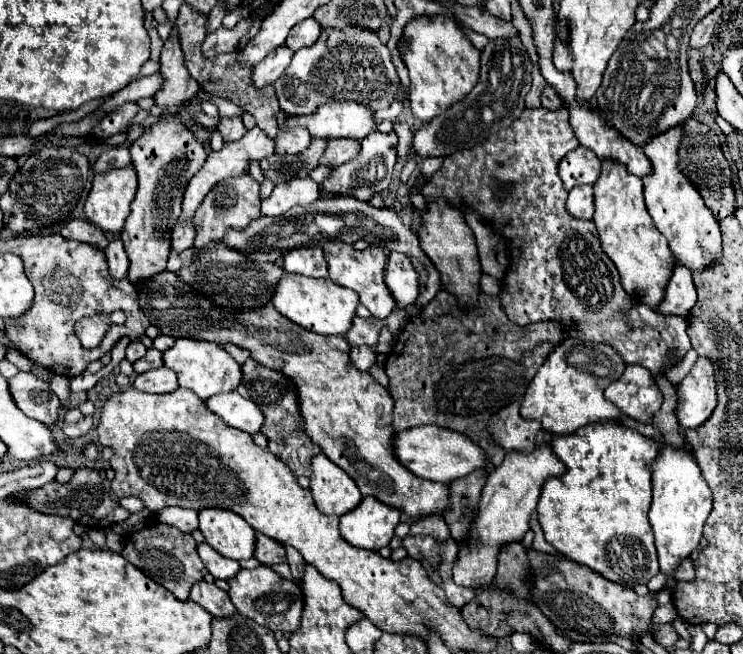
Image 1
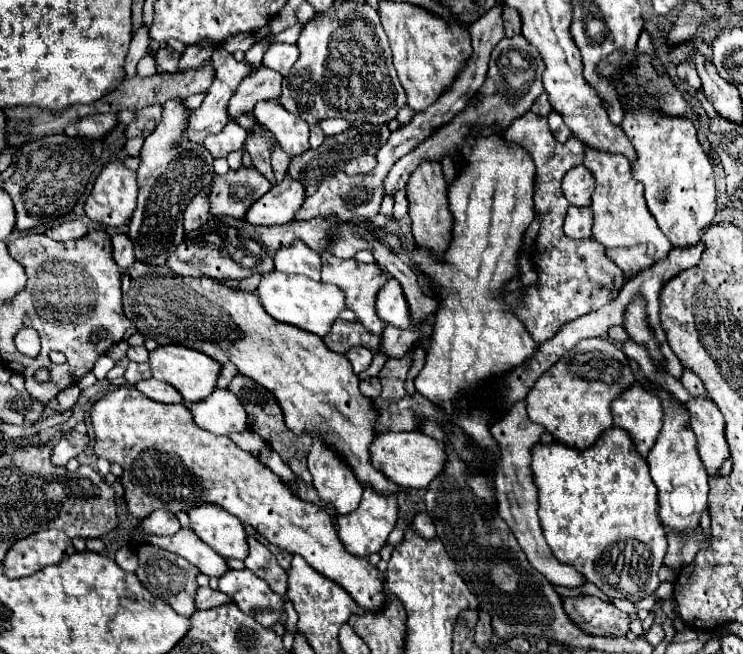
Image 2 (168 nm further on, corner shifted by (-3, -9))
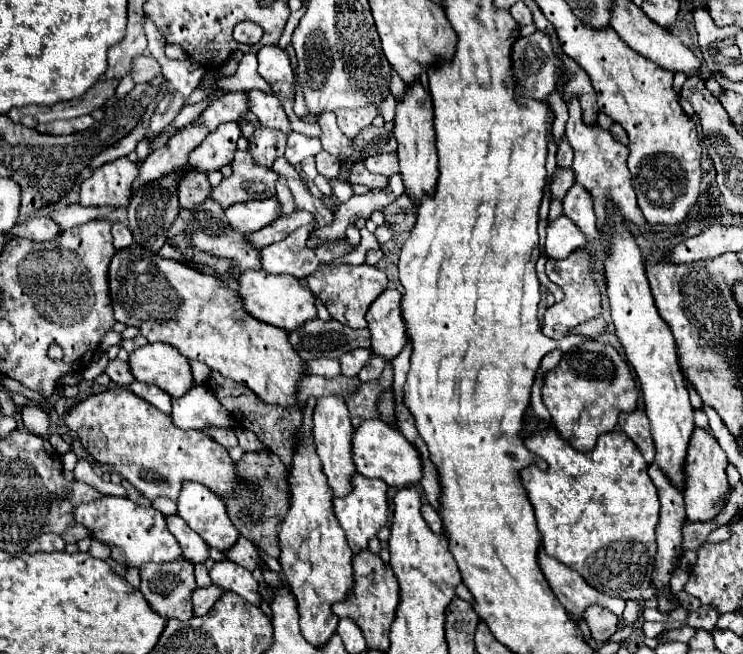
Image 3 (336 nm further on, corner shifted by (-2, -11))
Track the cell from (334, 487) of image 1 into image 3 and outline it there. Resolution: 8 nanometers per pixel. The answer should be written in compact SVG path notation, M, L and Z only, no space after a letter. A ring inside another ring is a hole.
M327 395L323 399L317 399L315 411L313 411L315 449L321 459L323 473L327 475L329 487L333 489L335 495L343 495L343 497L351 491L351 477L355 473L353 453L351 453L351 435L353 435L353 425L351 425L345 401L339 399L339 395Z

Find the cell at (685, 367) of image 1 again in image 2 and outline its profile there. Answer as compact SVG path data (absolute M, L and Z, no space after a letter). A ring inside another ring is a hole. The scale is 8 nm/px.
M612 427L590 449L572 449L564 443L532 447L532 473L538 485L538 517L546 543L560 563L576 567L590 583L608 597L640 601L658 585L658 569L666 555L666 531L656 517L656 487L648 473L646 459L636 453L636 445L626 429Z

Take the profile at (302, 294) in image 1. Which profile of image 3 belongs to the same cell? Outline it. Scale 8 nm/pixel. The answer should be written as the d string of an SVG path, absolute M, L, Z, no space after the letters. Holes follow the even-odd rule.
M245 271L243 275L239 275L239 289L237 295L243 303L243 309L273 327L281 327L285 331L293 331L297 327L301 327L305 321L315 319L315 295L295 277L291 275L269 275L265 271Z

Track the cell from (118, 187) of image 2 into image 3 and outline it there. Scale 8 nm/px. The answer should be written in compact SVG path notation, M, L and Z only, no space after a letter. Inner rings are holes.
M127 157L115 159L93 171L89 179L81 183L79 203L81 205L115 205L125 207L131 195L131 183L137 177L137 165Z

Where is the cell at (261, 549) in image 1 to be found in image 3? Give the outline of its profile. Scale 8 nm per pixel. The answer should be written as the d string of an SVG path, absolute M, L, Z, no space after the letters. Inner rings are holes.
M239 537L237 543L235 543L235 547L231 547L231 549L225 551L225 557L229 561L233 561L233 563L245 567L245 569L249 569L249 571L257 569L259 563L261 563L261 557L257 555L253 543L249 539L245 539L245 537Z

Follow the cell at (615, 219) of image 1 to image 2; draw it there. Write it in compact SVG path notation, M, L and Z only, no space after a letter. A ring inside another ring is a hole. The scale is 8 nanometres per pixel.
M586 147L584 165L596 179L596 191L592 195L592 237L606 247L606 255L624 271L626 277L634 277L640 269L652 267L654 261L662 261L664 255L672 251L672 243L648 211L644 203L644 187L632 177L628 159L624 155L602 153Z

